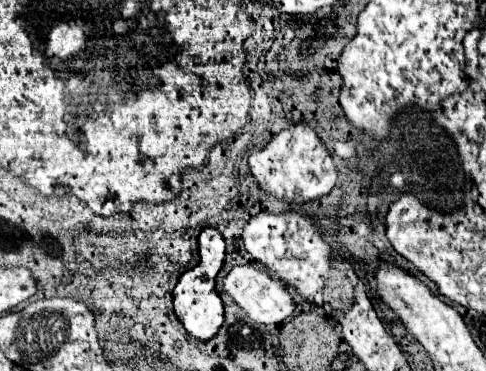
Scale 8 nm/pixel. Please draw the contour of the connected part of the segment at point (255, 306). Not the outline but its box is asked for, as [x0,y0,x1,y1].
[224,264,298,324]

